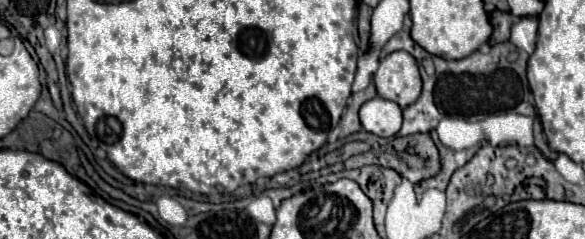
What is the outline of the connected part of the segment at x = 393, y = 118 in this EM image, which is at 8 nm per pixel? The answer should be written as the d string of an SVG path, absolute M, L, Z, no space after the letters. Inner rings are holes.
M374 97L362 105L360 123L378 137L394 137L402 127L402 109L394 101Z

